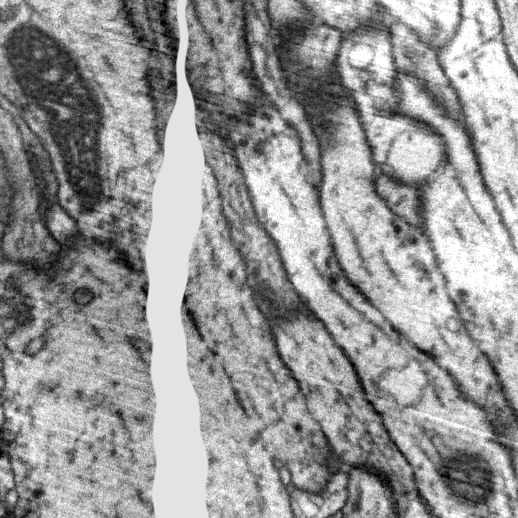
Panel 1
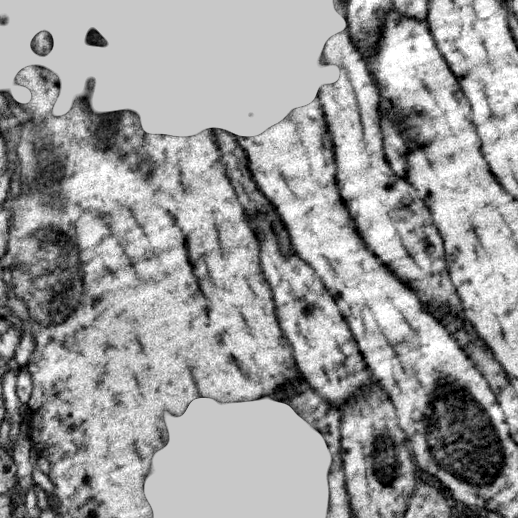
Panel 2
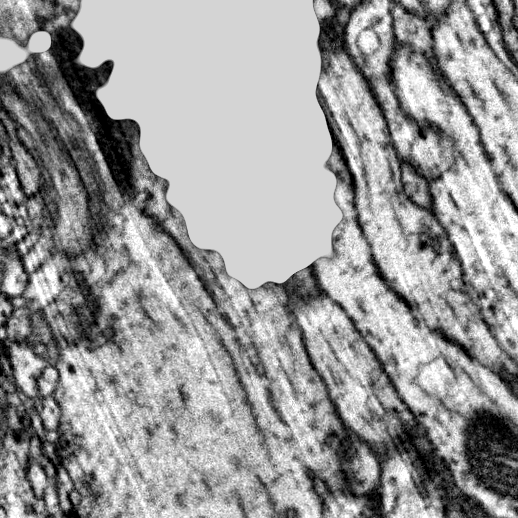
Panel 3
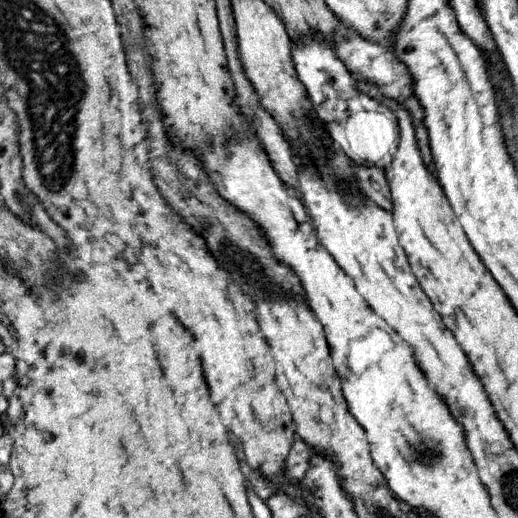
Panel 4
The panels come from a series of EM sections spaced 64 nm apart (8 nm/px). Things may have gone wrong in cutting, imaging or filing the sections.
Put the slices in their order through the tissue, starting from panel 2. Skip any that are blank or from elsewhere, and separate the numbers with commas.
2, 3, 1, 4

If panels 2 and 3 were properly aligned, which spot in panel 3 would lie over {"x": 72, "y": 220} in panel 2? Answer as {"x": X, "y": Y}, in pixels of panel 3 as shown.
{"x": 90, "y": 253}

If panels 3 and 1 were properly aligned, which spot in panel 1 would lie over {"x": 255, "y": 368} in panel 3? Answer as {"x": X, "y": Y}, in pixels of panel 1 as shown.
{"x": 220, "y": 364}

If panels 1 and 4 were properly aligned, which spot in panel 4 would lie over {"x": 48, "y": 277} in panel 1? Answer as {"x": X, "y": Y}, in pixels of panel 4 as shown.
{"x": 33, "y": 259}

